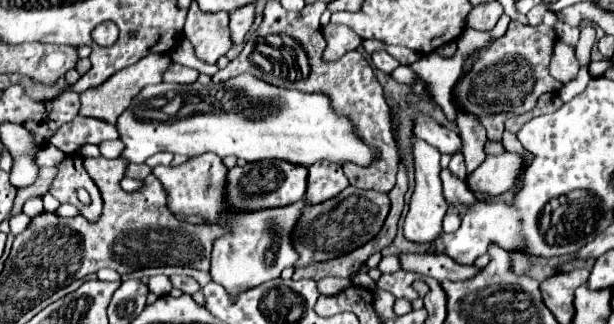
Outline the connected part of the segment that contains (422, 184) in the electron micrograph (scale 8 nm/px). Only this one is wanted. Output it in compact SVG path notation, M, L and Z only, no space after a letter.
M414 138L414 162L416 162L416 190L410 200L410 210L404 218L404 238L414 244L432 244L442 232L442 220L448 212L448 202L442 196L440 182L440 152L430 144Z

